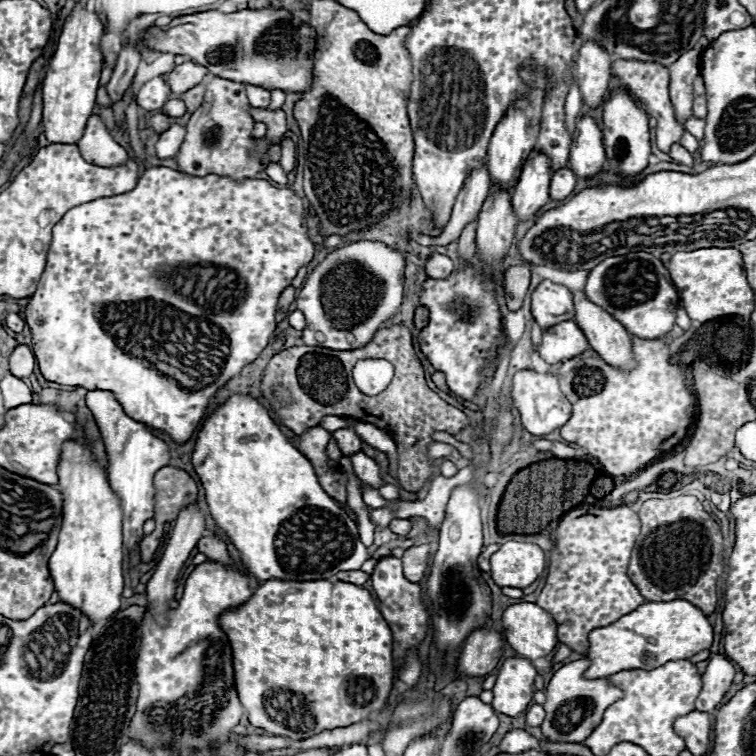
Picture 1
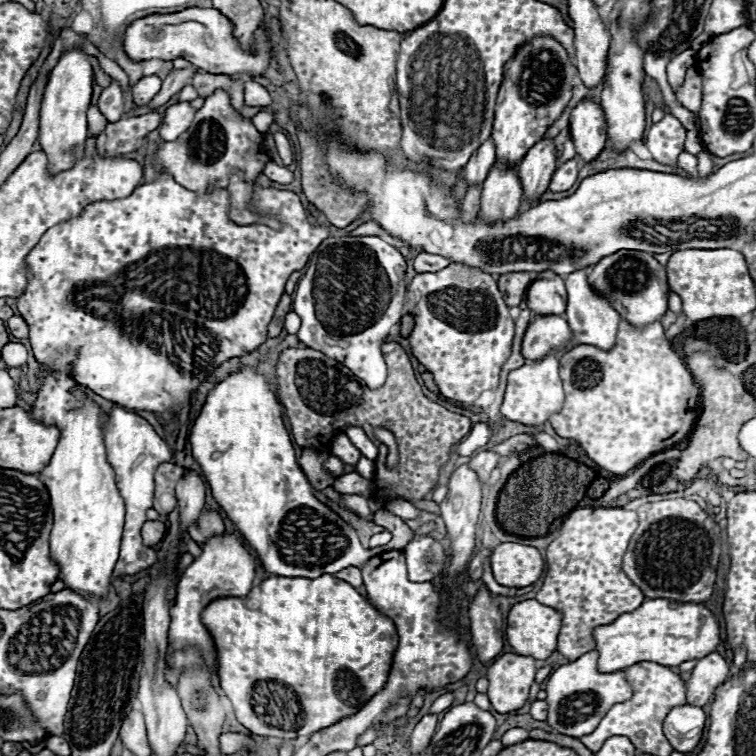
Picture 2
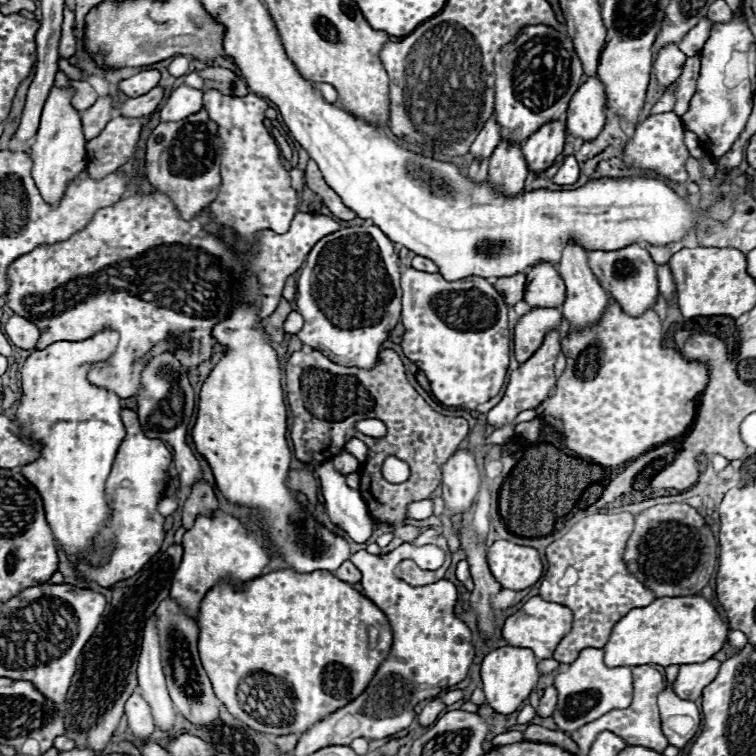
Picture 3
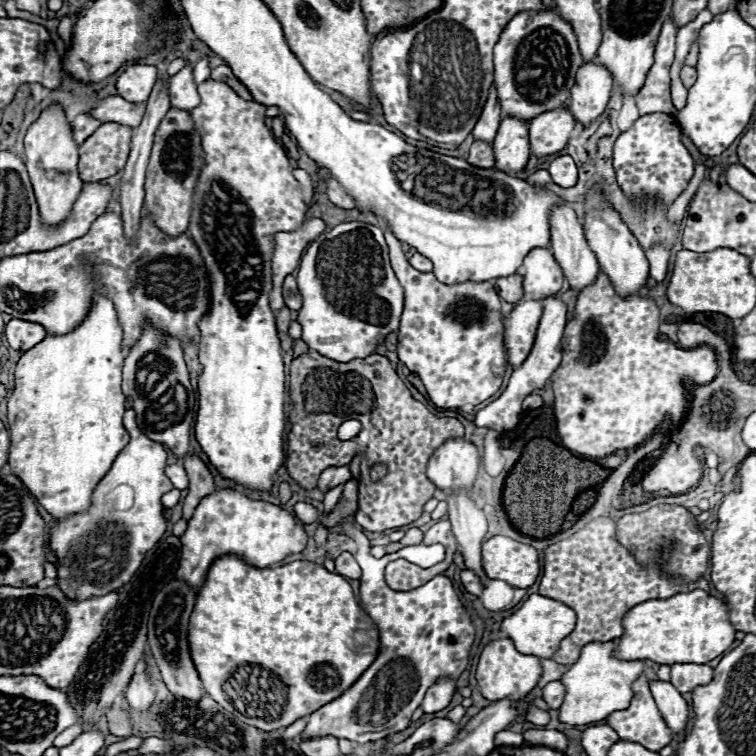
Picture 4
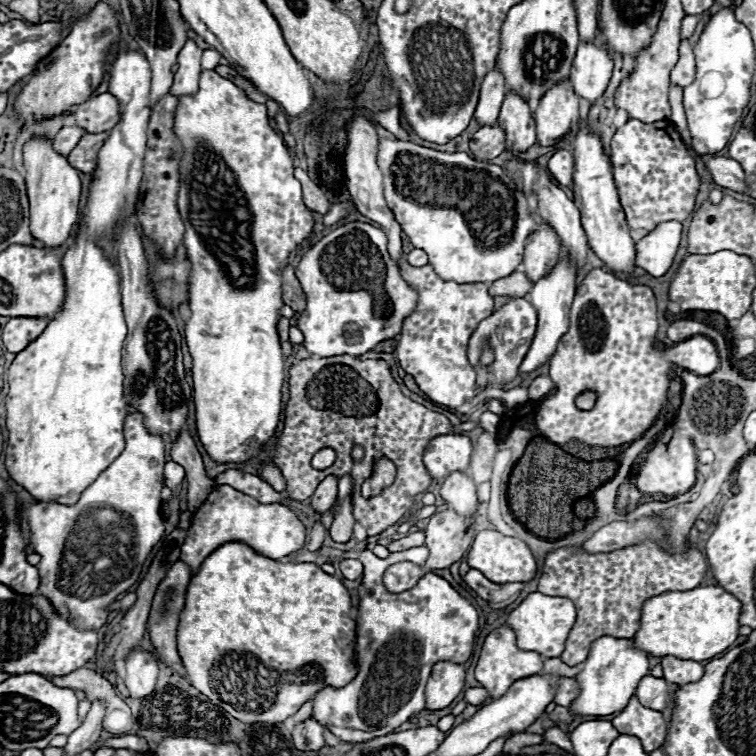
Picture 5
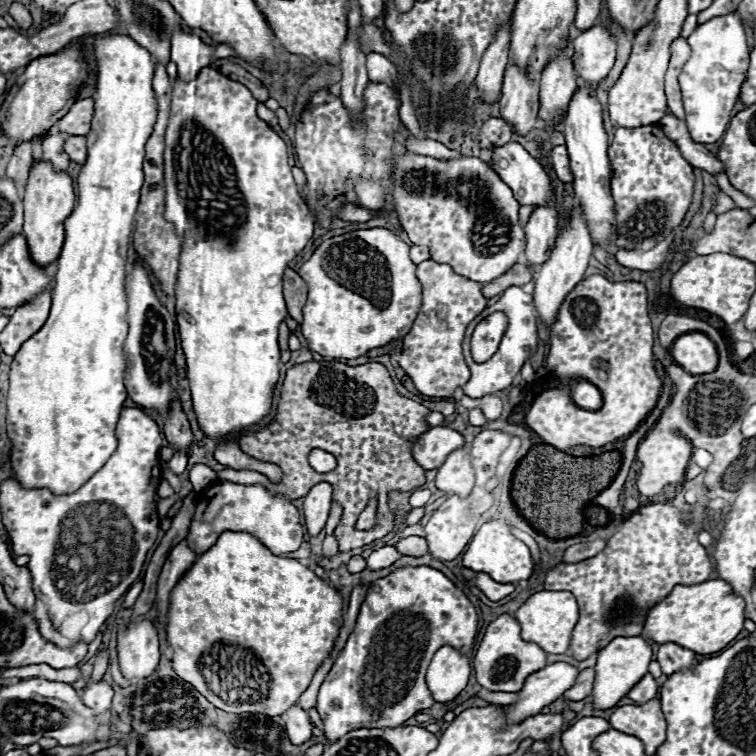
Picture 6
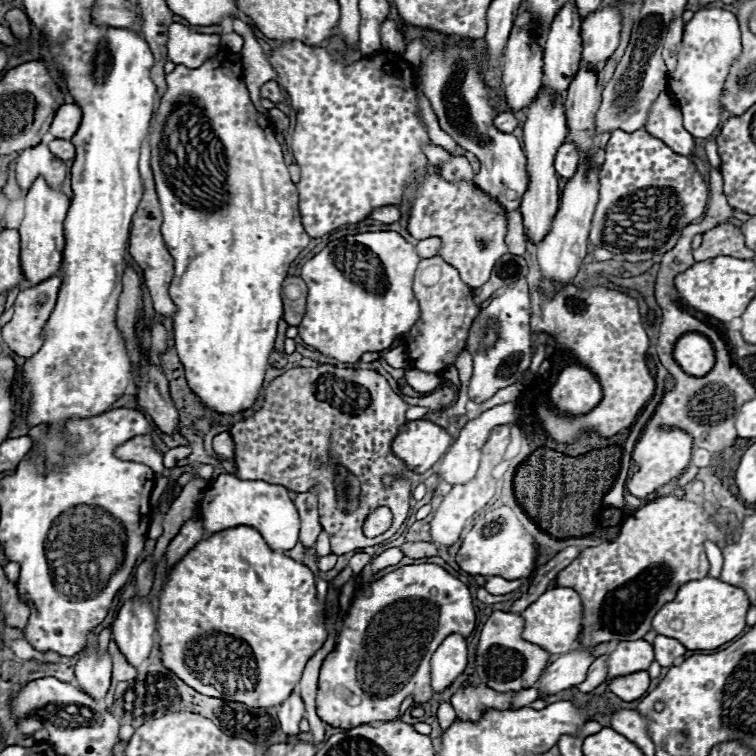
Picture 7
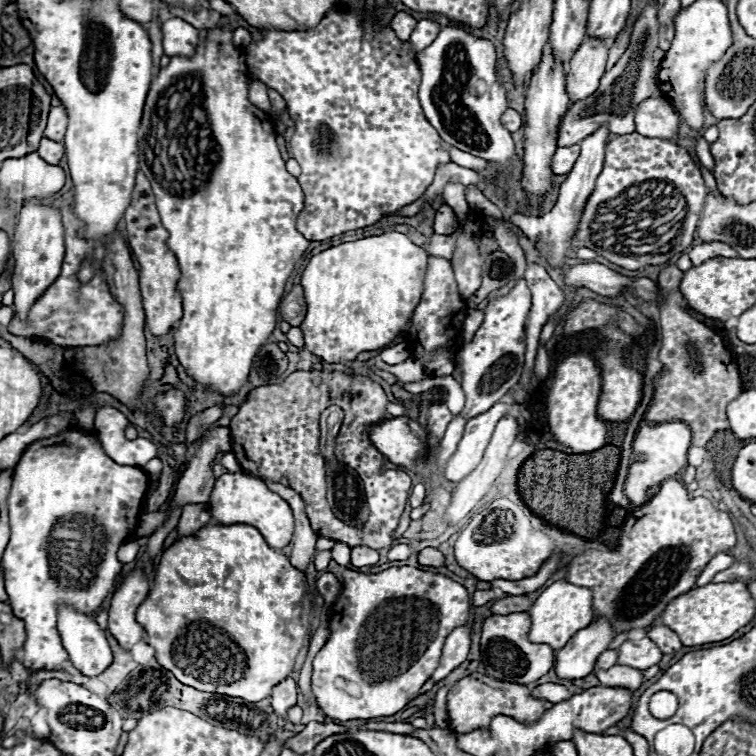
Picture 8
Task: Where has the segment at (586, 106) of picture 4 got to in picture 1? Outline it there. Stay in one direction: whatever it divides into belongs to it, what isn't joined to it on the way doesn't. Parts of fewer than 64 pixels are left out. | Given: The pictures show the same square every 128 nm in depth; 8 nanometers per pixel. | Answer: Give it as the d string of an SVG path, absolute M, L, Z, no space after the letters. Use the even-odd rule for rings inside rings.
M582 116L576 122L578 138L574 148L570 148L570 170L578 178L594 178L602 172L604 166L604 146L602 146L602 130L590 116Z

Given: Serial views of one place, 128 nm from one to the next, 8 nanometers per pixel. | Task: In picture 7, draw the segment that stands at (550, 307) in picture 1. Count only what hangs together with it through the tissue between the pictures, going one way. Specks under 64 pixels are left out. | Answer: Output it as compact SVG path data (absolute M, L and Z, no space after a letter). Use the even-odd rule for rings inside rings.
M542 88L540 94L536 96L534 104L526 112L524 152L526 152L526 158L528 158L530 184L528 184L528 192L522 198L520 212L524 216L526 234L528 234L532 244L538 244L538 242L544 240L544 236L550 232L552 220L558 212L558 200L560 200L558 192L560 190L558 190L558 176L554 172L554 154L556 154L556 150L560 148L560 144L564 142L564 138L568 134L568 124L566 124L562 102L564 102L562 98L550 100L546 88Z

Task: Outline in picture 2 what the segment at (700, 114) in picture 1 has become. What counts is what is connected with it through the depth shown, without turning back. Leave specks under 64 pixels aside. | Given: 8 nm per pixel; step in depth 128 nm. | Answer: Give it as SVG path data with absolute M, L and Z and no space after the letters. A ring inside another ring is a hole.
M694 66L688 70L684 84L676 92L676 98L690 112L700 110L700 106L702 106L702 80L700 80L700 74L698 74L698 70Z

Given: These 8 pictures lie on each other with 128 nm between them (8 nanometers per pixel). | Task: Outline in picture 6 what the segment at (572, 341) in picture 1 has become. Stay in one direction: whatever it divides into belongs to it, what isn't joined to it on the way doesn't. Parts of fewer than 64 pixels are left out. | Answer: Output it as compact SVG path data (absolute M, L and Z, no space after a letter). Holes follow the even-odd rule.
M508 288L506 292L502 292L500 300L494 304L494 306L488 306L482 314L478 314L466 328L466 336L464 336L464 356L466 356L466 362L470 366L470 380L462 386L464 394L470 396L470 398L482 398L486 394L494 394L498 390L504 390L512 384L514 376L520 372L522 364L526 358L530 358L534 352L536 352L536 344L538 344L538 322L536 322L536 314L534 314L534 304L532 304L532 294L524 292L522 288ZM494 312L504 312L506 318L508 318L508 328L502 336L502 342L500 342L500 348L498 352L484 364L476 364L470 356L470 336L474 332L474 328L478 326L480 320L484 320L486 316L494 314Z

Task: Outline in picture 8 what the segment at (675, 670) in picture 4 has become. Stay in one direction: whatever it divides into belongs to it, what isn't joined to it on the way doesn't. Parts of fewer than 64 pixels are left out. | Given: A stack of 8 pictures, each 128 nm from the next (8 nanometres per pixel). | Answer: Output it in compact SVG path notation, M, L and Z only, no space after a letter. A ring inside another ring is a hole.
M652 626L648 630L648 638L660 648L662 654L676 654L682 648L680 638L672 630L668 630L664 626Z

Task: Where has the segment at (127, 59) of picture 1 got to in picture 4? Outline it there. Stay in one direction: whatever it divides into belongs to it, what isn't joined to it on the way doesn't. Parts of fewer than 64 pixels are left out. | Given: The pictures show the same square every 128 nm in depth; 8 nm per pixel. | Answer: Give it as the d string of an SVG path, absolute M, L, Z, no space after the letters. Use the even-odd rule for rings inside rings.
M86 112L86 114L78 114L78 116L72 120L74 140L76 140L78 144L82 144L82 140L86 140L88 136L92 136L100 124L102 124L102 122L96 120L96 118L92 118L88 112Z

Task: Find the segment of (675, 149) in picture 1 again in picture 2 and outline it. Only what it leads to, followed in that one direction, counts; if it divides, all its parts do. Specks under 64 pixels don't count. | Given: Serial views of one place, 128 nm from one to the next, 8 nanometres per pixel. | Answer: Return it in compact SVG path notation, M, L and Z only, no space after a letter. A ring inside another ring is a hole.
M682 152L682 154L678 156L678 166L684 168L686 172L690 172L690 174L696 172L696 164L698 164L698 158L692 156L692 154L688 154L688 152Z

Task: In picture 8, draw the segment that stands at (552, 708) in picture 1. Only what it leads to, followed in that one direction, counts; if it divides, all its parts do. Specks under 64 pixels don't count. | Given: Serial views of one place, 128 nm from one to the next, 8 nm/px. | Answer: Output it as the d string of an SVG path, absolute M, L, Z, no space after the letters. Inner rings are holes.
M642 638L642 640L626 640L620 646L616 664L638 668L638 670L648 670L660 660L662 660L662 652L656 648L656 644L648 638Z

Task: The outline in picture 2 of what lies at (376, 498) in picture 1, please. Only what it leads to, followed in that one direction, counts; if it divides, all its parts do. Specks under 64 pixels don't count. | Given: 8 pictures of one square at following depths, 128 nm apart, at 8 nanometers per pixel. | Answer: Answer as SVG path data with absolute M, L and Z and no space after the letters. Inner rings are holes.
M358 472L340 476L332 486L334 486L334 490L338 490L342 494L360 494L366 498L370 498L370 494L372 494L372 482L362 478Z

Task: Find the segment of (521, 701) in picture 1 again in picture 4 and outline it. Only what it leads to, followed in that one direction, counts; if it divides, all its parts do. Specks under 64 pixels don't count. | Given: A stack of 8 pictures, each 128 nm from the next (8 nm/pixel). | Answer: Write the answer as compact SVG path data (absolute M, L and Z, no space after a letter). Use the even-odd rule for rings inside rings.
M502 638L502 640L494 640L490 642L478 662L476 668L476 680L480 686L480 692L484 698L488 698L490 702L498 702L498 700L522 700L536 684L538 678L542 674L542 666L540 660L536 656L528 656L528 654L520 654L510 638Z

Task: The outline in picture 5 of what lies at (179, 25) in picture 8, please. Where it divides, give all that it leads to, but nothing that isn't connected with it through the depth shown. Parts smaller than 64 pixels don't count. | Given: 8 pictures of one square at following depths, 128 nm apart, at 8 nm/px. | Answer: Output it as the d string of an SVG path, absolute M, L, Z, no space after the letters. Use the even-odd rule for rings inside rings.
M188 40L184 48L178 54L178 72L174 74L174 84L170 88L170 94L180 96L192 96L198 92L198 76L200 76L200 56L202 50Z

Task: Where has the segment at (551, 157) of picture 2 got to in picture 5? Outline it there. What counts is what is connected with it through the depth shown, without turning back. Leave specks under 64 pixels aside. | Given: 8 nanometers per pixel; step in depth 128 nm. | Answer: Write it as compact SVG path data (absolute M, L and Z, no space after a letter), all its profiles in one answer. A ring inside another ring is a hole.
M570 80L556 84L550 92L546 92L534 112L540 146L556 146L576 128L580 120L578 102L578 96L574 96L574 90L570 88Z

